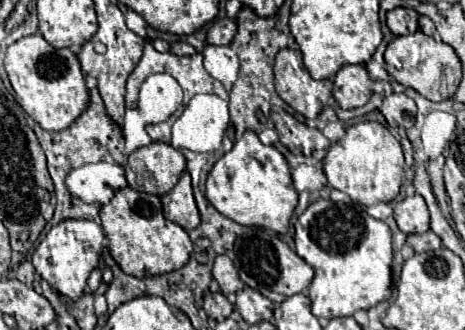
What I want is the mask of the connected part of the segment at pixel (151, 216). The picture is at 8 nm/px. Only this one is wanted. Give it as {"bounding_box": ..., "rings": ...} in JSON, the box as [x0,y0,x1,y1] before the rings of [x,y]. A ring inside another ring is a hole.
{"bounding_box":[100,186,192,278],"rings":[[[130,186],[118,190],[114,198],[102,206],[100,222],[108,238],[108,250],[116,264],[130,276],[152,278],[182,268],[192,252],[192,242],[184,228],[170,222],[162,214],[160,198],[136,192]]]}

